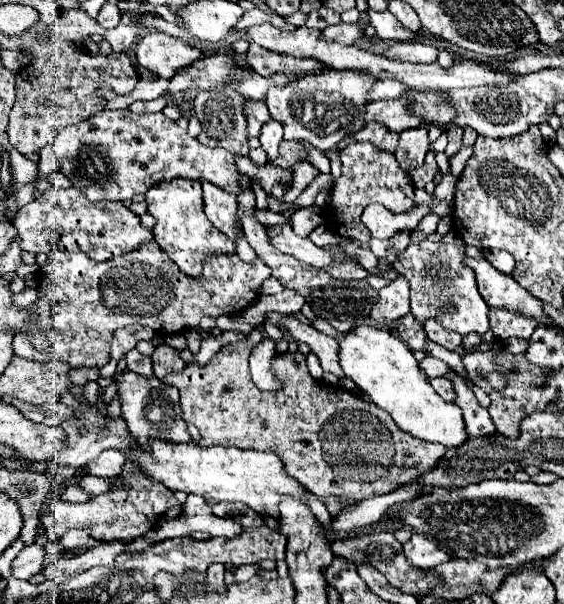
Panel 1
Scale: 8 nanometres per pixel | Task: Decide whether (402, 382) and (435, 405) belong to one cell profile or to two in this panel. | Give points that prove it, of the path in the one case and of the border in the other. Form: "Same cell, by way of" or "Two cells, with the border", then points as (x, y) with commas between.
Same cell, by way of (432, 408)

